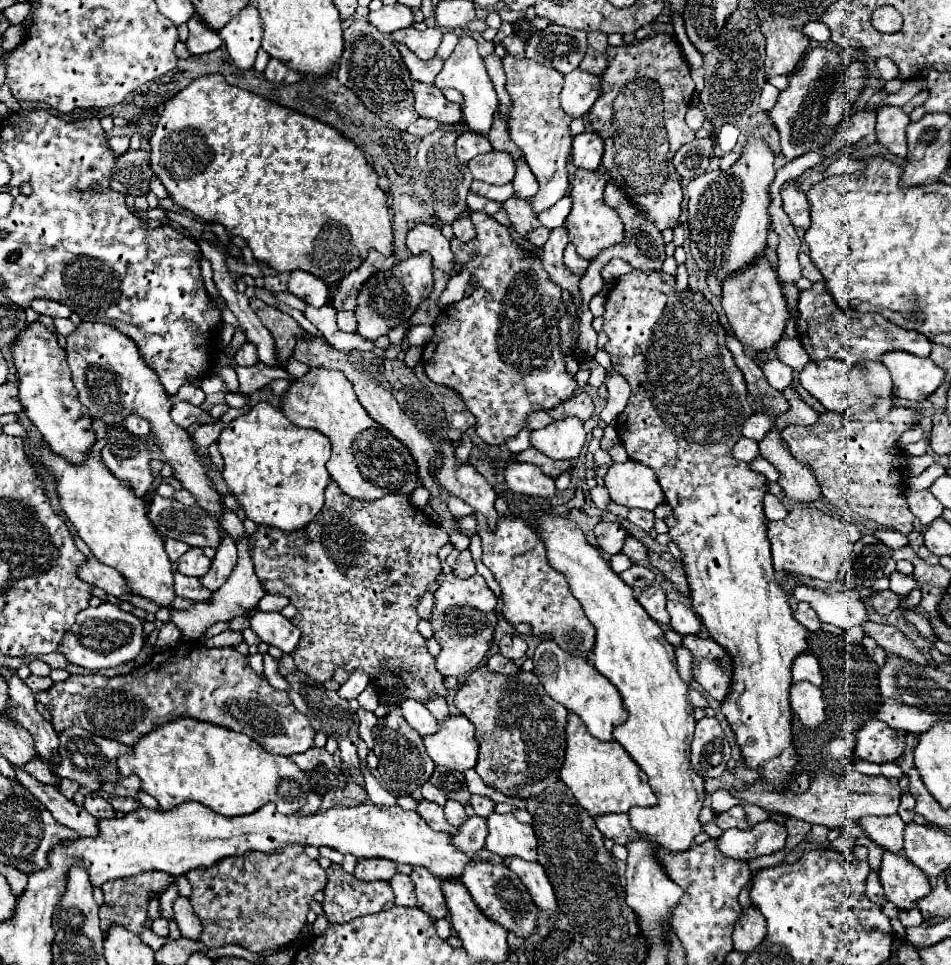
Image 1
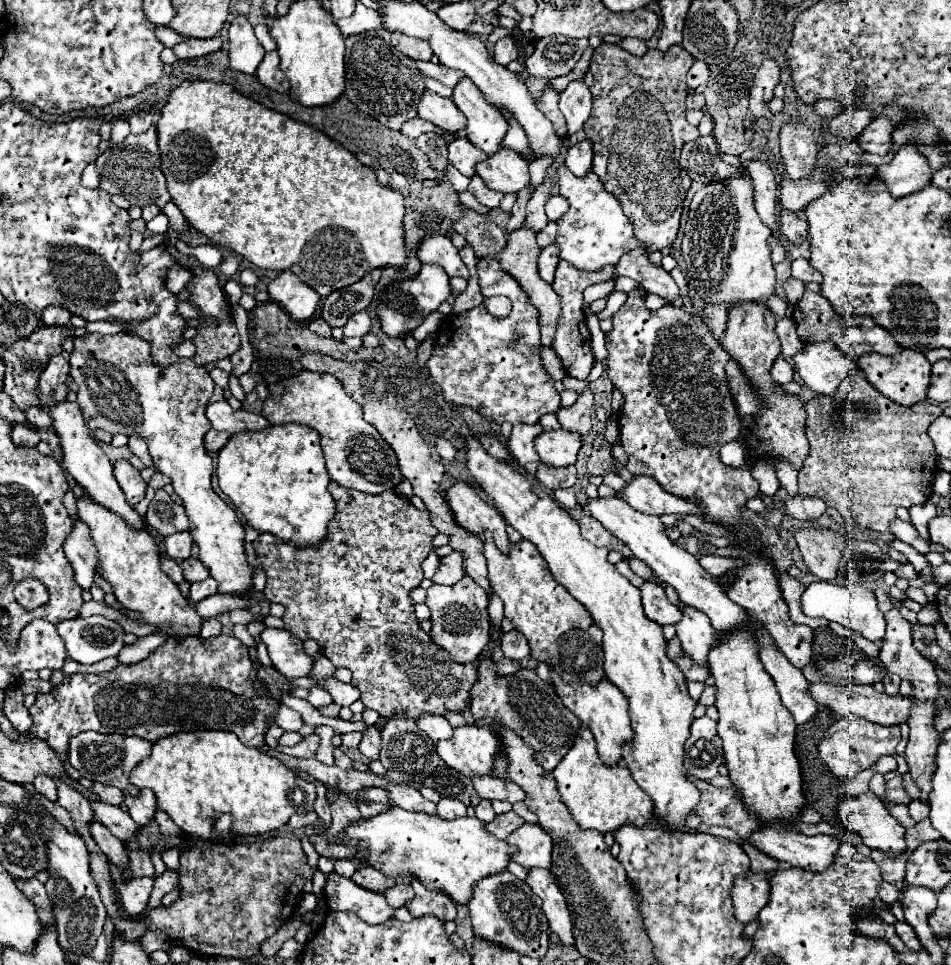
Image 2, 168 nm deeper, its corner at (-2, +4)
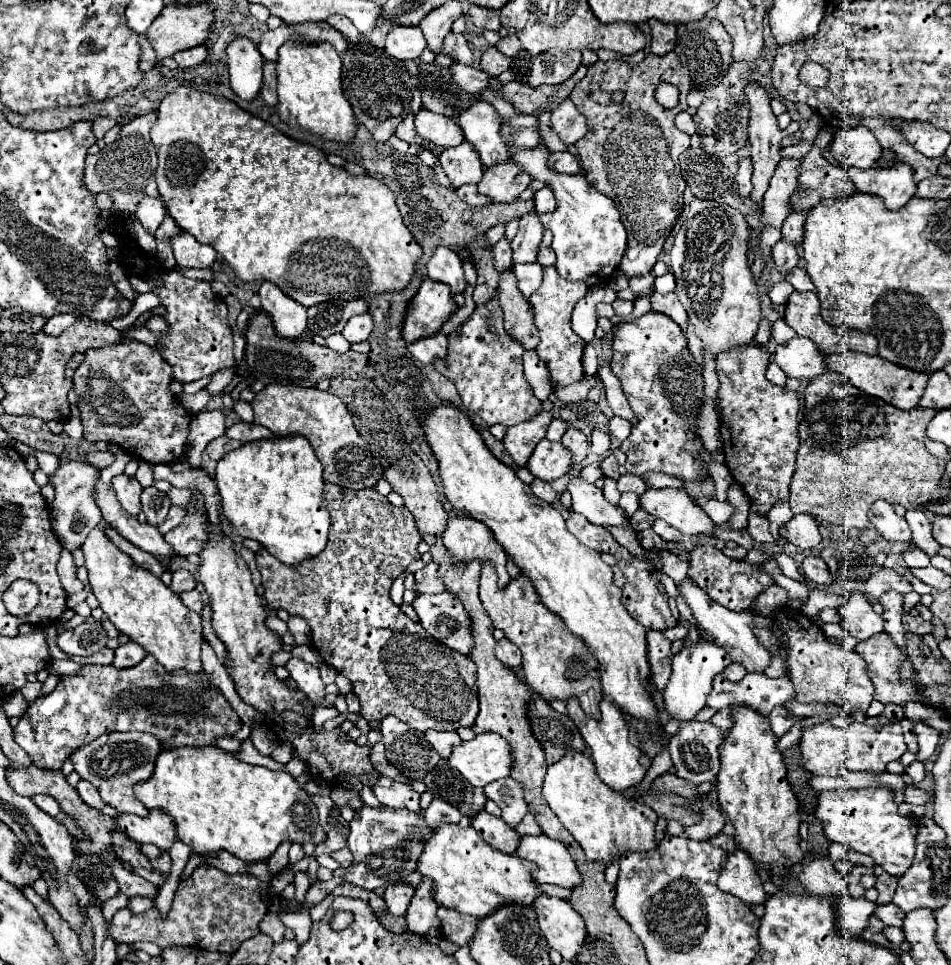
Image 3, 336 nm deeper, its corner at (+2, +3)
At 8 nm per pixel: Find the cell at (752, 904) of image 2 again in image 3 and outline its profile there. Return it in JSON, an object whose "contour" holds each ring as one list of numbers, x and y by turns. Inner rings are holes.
{"contour":[[742,849,728,853,728,861,720,873,718,887,726,893,734,893,748,905,766,903,766,891,762,887,762,877,758,875,756,863]]}

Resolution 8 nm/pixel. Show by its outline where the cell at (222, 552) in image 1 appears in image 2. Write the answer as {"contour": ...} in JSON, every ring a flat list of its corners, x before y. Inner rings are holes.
{"contour":[[208,578,208,580,202,580,198,584,192,584,188,598,192,600,192,604,196,604,196,602,200,602,200,600,204,600,204,598,216,594,216,592,218,592,218,582]]}

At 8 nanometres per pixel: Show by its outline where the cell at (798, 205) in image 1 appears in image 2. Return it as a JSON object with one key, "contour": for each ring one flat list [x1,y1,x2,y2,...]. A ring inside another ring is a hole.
{"contour":[[782,210,780,230,782,230,782,236,794,246,800,246,808,238,808,228,804,220,806,220,804,216,794,216,794,212]]}

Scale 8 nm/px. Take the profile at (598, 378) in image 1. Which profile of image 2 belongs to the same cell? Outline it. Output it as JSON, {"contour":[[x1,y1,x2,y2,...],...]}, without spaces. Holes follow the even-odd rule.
{"contour":[[560,260,558,268,556,268,556,276,552,282,552,290,560,296,560,306,562,306,562,314,558,318,558,326,556,326,556,336,552,340,552,350,558,354,558,358,562,360,562,366,566,370,568,376,574,376,578,380,586,380,592,366,594,366,594,354,590,348,590,336,586,332,586,322,584,322,584,312,582,312,582,292,584,288,608,280,614,274,614,266,604,268,602,272,582,272,578,268,574,268,570,262]]}

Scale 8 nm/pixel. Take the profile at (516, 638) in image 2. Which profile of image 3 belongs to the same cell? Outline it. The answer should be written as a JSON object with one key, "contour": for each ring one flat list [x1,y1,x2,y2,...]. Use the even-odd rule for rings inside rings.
{"contour":[[500,639,500,641,496,643,496,657,498,657,504,665,508,665,508,667,512,667,512,669,516,669,516,667,520,665,520,659,522,659,522,655,518,653,518,647,516,647,512,641,506,641,506,639]]}

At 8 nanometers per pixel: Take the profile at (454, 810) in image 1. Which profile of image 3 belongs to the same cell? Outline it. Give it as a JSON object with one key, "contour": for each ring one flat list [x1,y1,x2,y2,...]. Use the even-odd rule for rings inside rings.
{"contour":[[434,799,430,803,430,807,424,811,424,817,426,817,426,823,430,827,446,821,446,823,458,823,462,819,462,813,458,813,458,809,454,809,454,805,442,801,442,799]]}

